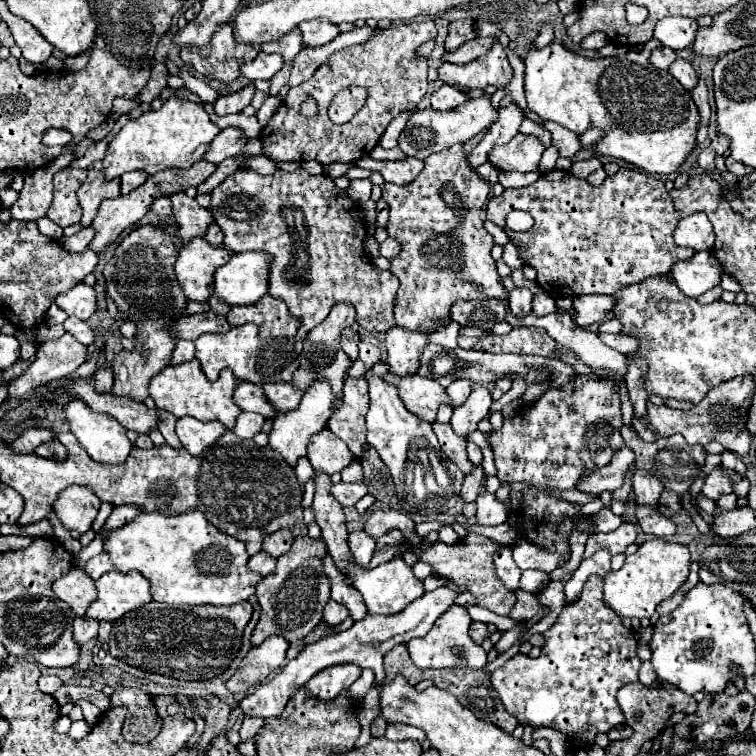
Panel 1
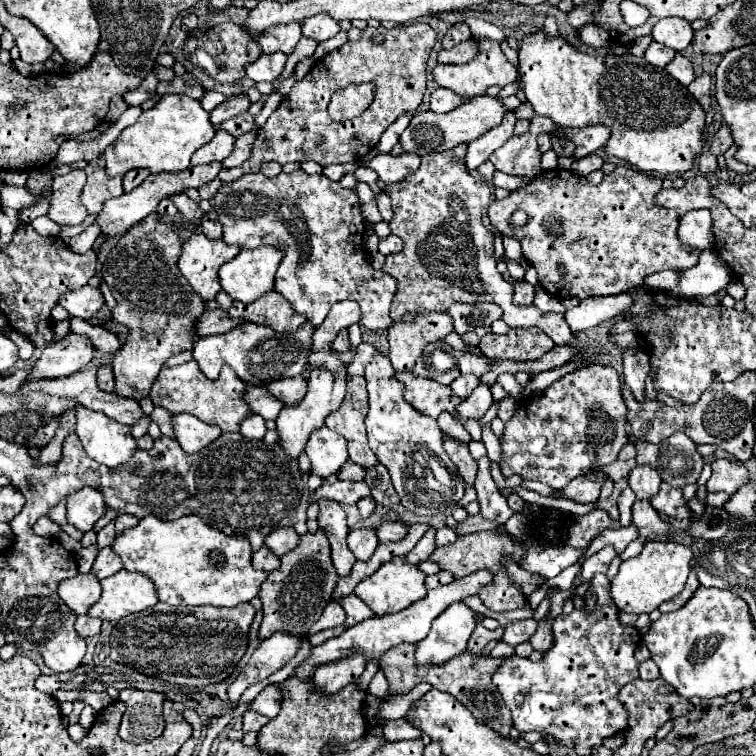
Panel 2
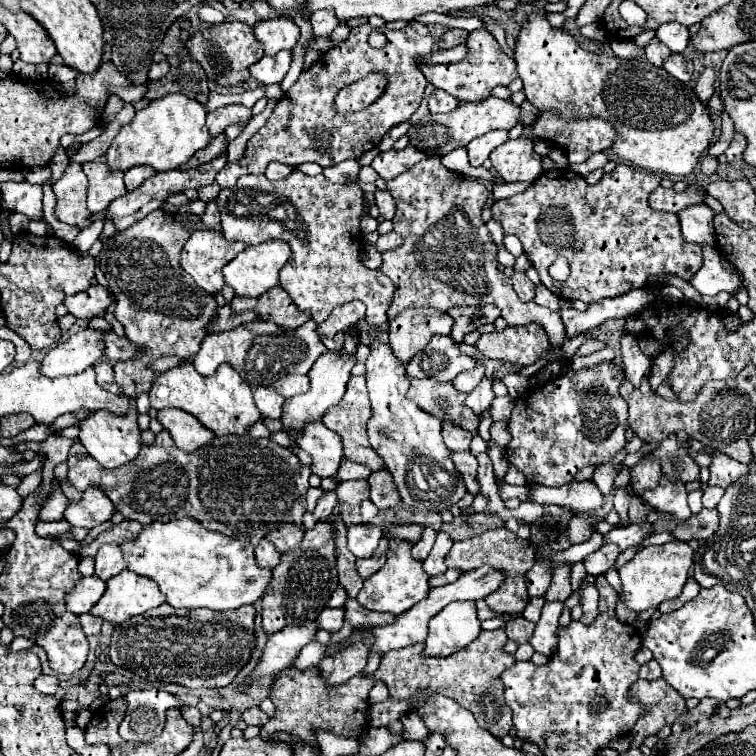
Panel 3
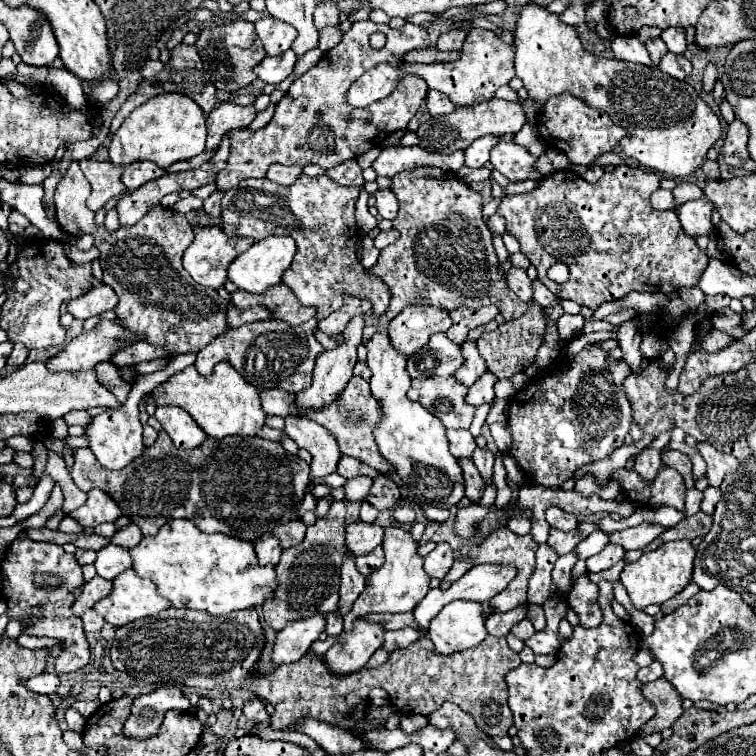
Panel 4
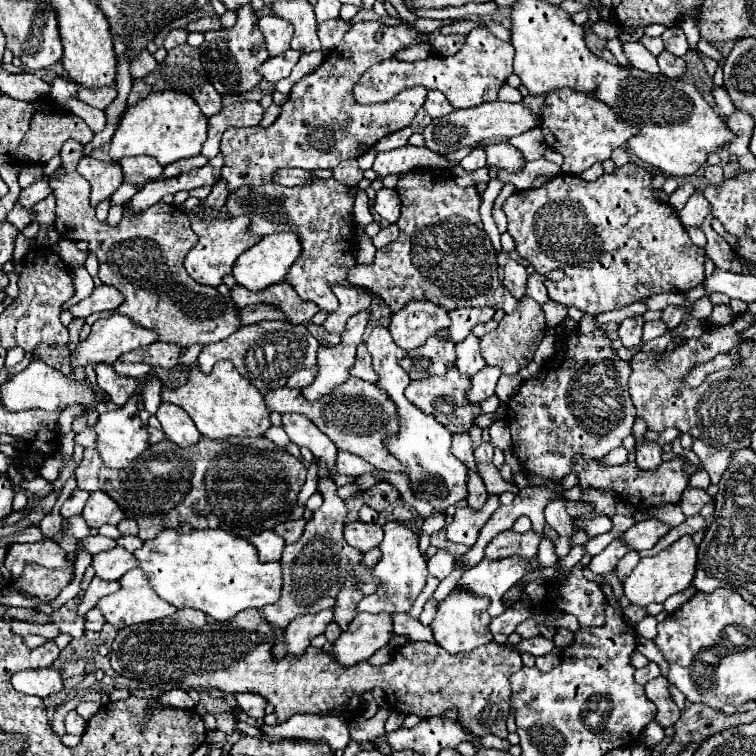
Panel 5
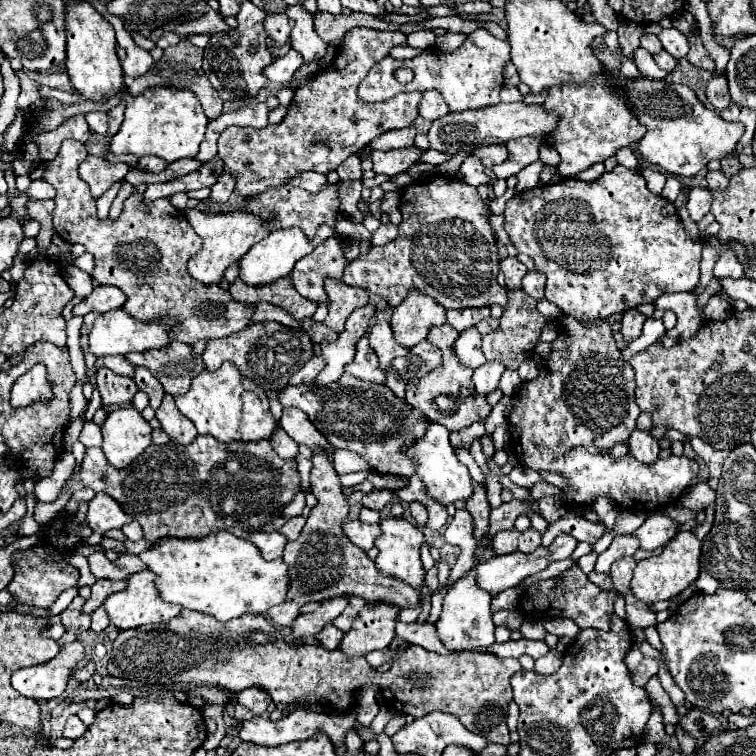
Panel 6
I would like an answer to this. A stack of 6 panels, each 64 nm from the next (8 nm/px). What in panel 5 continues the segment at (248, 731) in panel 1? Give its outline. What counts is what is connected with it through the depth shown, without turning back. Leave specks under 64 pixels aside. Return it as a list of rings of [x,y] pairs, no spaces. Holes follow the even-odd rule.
[[[246,692],[246,694],[236,694],[236,700],[238,700],[242,712],[248,714],[250,718],[254,718],[254,720],[262,720],[262,718],[266,716],[264,708],[266,708],[268,702],[266,702],[262,696],[252,694],[252,692]]]

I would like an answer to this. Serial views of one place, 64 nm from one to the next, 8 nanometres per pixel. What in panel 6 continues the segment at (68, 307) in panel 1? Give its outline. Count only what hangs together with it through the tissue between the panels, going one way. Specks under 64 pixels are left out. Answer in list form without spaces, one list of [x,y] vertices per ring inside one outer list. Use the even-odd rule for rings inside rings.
[[[96,286],[94,292],[74,306],[74,316],[86,316],[88,312],[108,312],[120,308],[126,302],[126,296],[116,286]]]

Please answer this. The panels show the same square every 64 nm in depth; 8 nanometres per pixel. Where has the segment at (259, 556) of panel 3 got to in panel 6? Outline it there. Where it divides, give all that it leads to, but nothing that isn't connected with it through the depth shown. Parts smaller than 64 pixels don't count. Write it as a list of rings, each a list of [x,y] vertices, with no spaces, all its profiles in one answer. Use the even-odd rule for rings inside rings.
[[[252,532],[248,540],[260,550],[264,560],[276,560],[282,556],[282,550],[286,546],[286,538],[280,532]]]

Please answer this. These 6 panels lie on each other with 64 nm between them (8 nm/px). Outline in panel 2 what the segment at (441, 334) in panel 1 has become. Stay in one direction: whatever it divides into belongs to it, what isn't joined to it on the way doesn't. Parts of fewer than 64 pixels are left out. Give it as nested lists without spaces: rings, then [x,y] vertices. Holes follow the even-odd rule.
[[[452,331],[446,337],[444,337],[442,341],[448,344],[451,348],[453,348],[456,351],[465,351],[470,352],[472,354],[476,354],[478,356],[483,356],[480,349],[476,346],[466,346],[465,343],[462,341],[461,337],[455,331]]]

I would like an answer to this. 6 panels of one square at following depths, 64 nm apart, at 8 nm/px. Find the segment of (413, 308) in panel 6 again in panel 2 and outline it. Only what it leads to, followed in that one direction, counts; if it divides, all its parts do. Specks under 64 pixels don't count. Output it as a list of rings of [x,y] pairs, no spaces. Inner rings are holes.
[[[418,312],[406,314],[402,322],[388,328],[390,362],[396,372],[410,372],[424,346],[438,342],[452,332],[452,318],[446,312]]]

